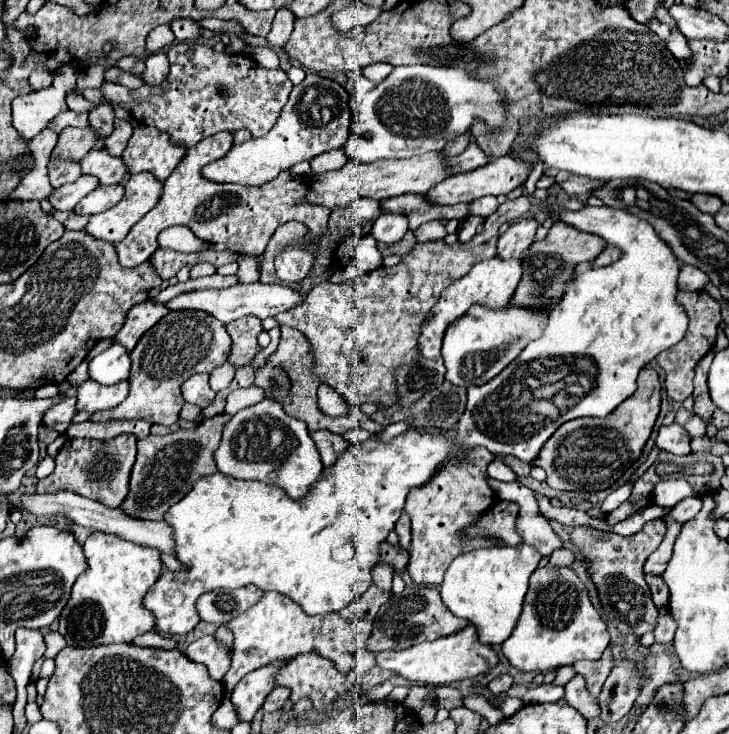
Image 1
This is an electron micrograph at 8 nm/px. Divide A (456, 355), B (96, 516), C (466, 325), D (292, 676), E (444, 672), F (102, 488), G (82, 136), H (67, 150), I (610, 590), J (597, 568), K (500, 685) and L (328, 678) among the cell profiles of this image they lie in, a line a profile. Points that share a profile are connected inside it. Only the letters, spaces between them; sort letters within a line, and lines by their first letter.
A C
B
D L
E
F
G H
I J
K

